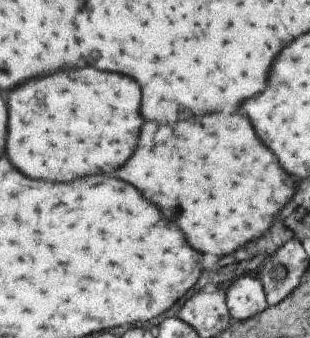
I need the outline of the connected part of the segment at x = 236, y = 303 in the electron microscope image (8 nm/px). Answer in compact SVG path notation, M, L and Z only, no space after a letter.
M247 274L225 287L226 302L233 320L253 319L268 308L266 293L258 274Z

